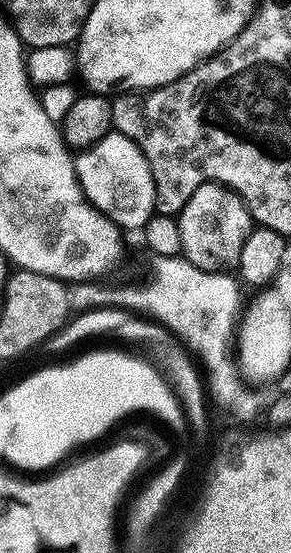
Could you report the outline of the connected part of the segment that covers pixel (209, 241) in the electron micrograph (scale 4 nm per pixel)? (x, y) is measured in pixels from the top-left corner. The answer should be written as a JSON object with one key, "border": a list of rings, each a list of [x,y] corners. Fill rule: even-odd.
{"border":[[[207,183],[185,205],[183,214],[178,216],[182,254],[197,269],[212,273],[227,273],[238,264],[242,257],[247,238],[253,230],[253,220],[241,196],[218,183]]]}

